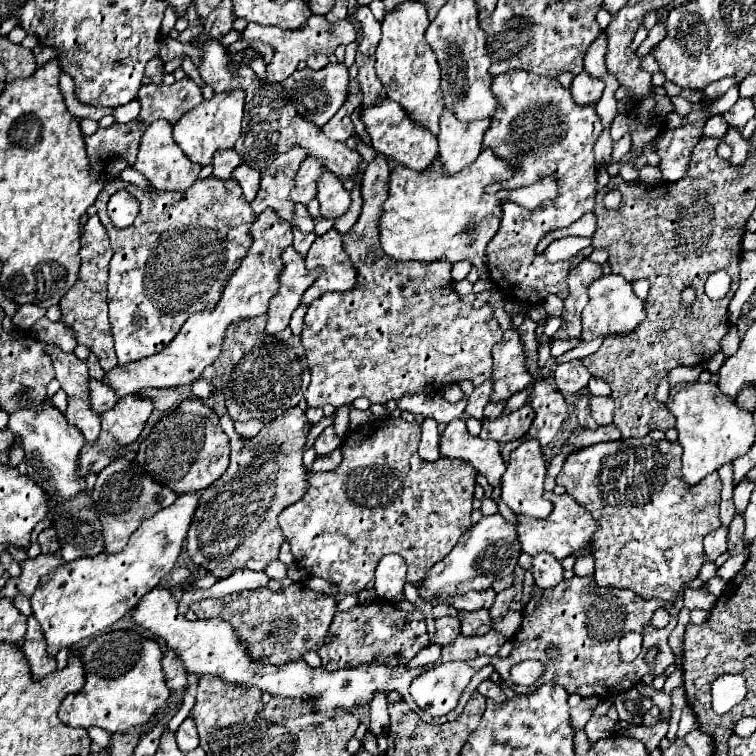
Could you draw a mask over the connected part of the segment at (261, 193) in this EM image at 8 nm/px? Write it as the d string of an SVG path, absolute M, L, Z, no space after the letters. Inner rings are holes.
M296 146L286 154L280 154L264 172L262 172L262 182L260 182L260 190L256 194L256 198L252 200L252 212L258 216L260 212L264 212L266 208L272 208L280 218L286 218L288 222L292 220L292 212L294 212L294 202L290 200L290 190L294 188L294 174L302 164L302 148Z

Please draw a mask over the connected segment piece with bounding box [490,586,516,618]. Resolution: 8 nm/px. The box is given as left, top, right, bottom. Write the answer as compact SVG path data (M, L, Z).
M514 586L502 590L502 592L496 596L494 608L490 608L490 616L492 616L492 618L498 618L498 616L502 616L504 612L508 612L510 602L514 600L514 596L516 596L516 588L514 588Z

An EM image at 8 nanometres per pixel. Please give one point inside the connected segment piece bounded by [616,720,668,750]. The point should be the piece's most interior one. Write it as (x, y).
(651, 737)

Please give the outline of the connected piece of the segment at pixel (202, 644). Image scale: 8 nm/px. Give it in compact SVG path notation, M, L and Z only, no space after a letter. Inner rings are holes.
M154 588L148 592L138 608L134 610L134 622L140 624L144 630L150 630L158 638L162 638L186 664L188 672L194 674L214 674L222 678L228 684L236 686L254 686L260 692L268 692L272 696L284 696L294 700L310 702L312 708L320 714L332 714L334 708L352 710L354 706L370 704L376 692L398 692L402 700L412 708L414 700L410 696L409 687L414 678L424 672L422 666L409 668L408 666L384 666L384 664L362 664L358 668L348 670L336 670L328 672L326 668L310 668L306 662L288 662L284 666L272 666L260 660L254 660L248 650L244 648L244 642L238 640L236 630L232 624L216 618L216 620L194 620L188 622L178 610L176 610L176 598L168 588Z

